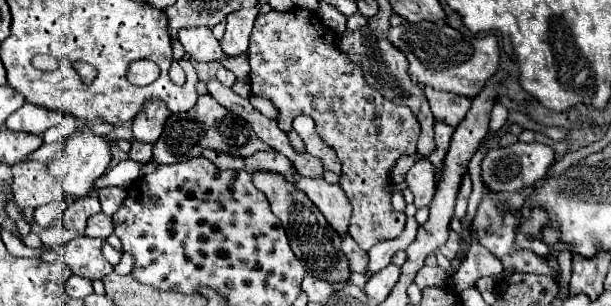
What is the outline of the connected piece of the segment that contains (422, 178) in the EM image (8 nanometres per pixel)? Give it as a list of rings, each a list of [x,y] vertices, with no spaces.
[[[428,159],[418,161],[418,163],[406,173],[406,183],[408,183],[408,189],[410,189],[412,195],[414,195],[414,205],[416,205],[418,209],[430,205],[430,201],[434,199],[434,193],[436,193],[434,167],[432,167],[432,163],[430,163]]]

